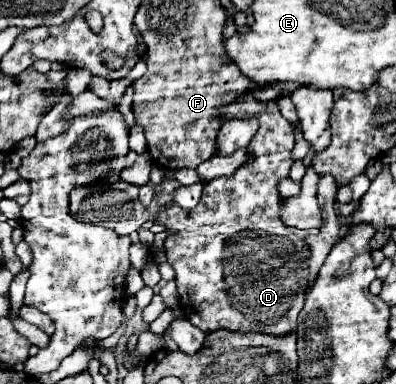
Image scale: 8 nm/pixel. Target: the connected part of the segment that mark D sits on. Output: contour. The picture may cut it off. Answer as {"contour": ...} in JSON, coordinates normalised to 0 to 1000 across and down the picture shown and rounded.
{"contour":[[[679,271],[649,313],[659,328],[629,375],[644,401],[644,422],[609,432],[578,464],[518,474],[508,526],[487,547],[467,547],[437,531],[396,568],[412,594],[447,594],[447,609],[427,615],[427,625],[417,630],[417,661],[422,682],[442,703],[442,740],[462,823],[513,865],[543,865],[563,854],[583,865],[659,865],[679,875],[740,870],[750,865],[750,823],[780,755],[785,651],[770,620],[775,609],[785,609],[785,599],[730,594],[710,583],[699,563],[699,552],[710,547],[699,474],[730,458],[730,438],[740,427],[740,328],[710,302],[705,281],[694,281],[689,271]]]}

